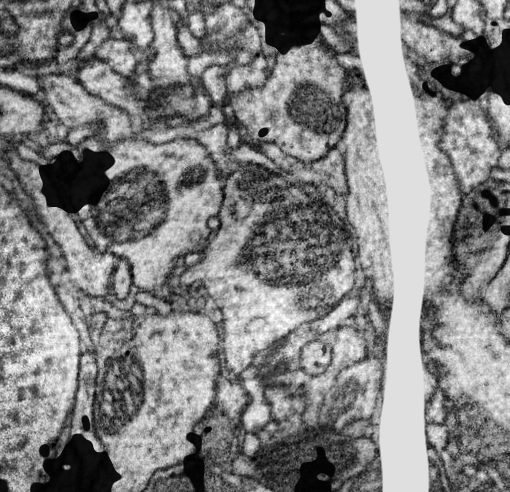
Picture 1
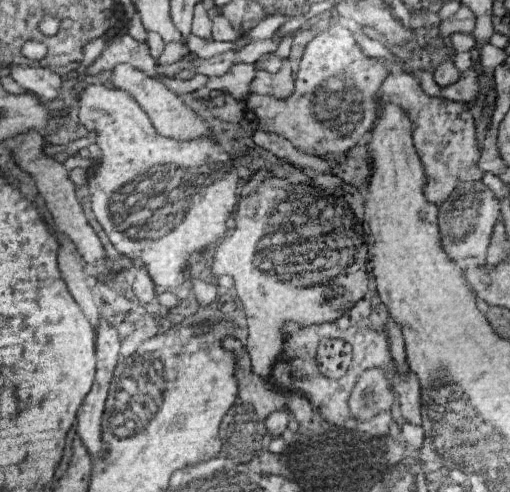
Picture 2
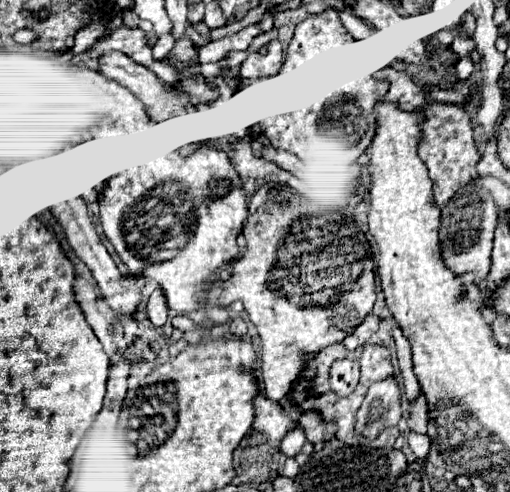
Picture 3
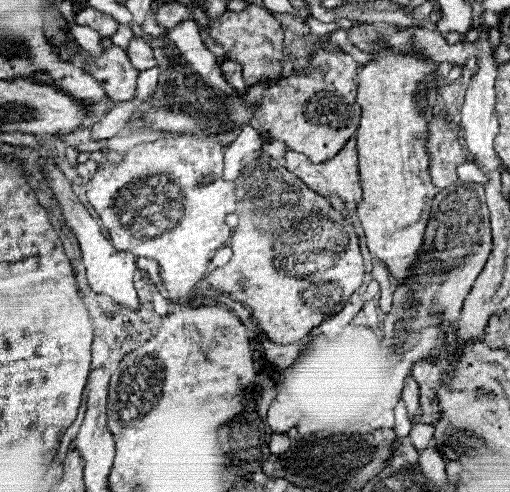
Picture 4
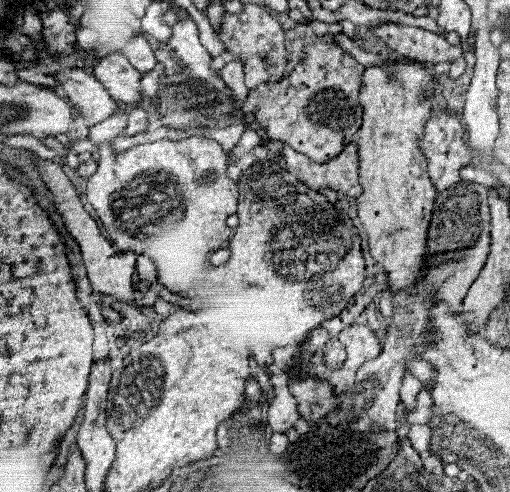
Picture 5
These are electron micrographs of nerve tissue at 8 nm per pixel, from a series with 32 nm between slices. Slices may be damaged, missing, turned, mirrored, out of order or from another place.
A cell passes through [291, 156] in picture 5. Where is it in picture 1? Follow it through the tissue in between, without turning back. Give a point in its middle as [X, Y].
[331, 171]

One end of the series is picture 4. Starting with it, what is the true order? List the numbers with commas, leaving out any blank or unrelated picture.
4, 5, 1, 3, 2

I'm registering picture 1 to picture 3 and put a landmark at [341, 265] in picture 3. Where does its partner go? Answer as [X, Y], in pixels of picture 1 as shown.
[321, 248]

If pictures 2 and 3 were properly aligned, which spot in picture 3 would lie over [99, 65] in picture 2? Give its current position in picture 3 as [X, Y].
[93, 53]

